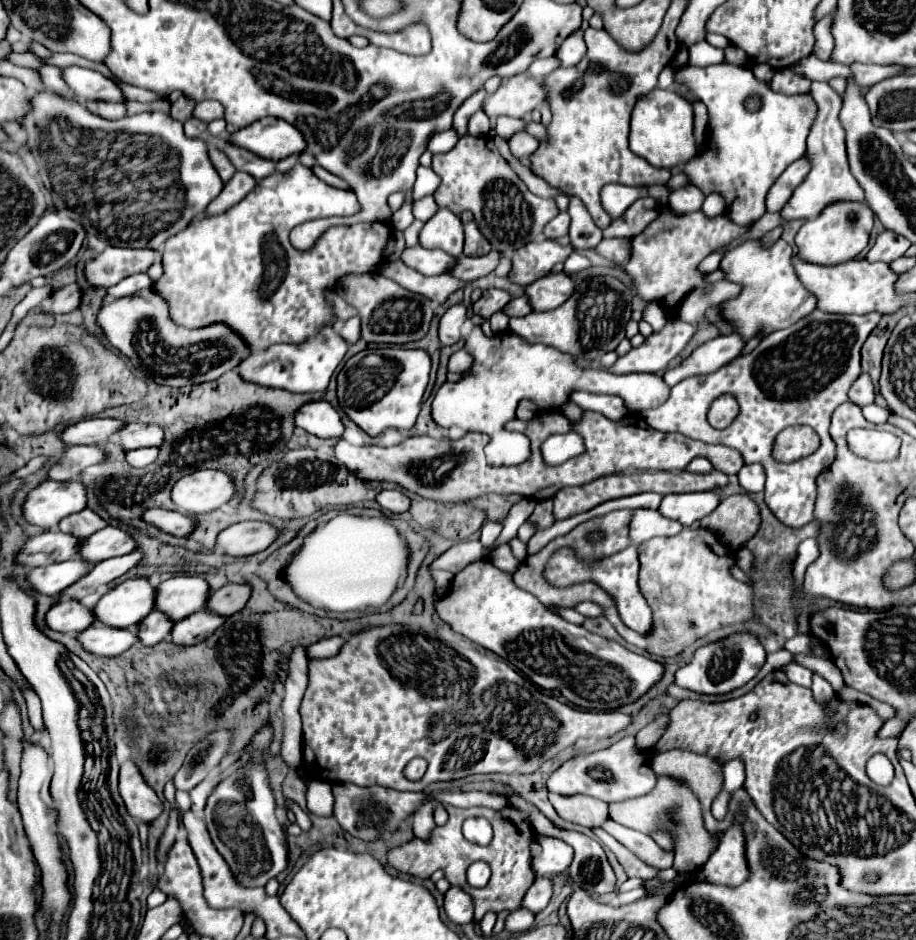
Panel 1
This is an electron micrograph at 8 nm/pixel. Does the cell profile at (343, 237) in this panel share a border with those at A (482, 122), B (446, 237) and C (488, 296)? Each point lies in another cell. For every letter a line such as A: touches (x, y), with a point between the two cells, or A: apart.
A: apart
B: apart
C: apart

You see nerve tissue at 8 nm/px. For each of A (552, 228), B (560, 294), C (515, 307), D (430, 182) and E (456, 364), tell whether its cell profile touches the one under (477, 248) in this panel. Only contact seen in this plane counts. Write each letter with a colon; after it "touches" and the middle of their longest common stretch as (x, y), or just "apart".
A: apart
B: apart
C: apart
D: apart
E: apart

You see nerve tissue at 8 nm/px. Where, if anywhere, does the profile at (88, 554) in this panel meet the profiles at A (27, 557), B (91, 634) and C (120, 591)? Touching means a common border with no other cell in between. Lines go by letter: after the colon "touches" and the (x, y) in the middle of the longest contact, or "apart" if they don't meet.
A: touches (79, 547)
B: apart
C: apart

